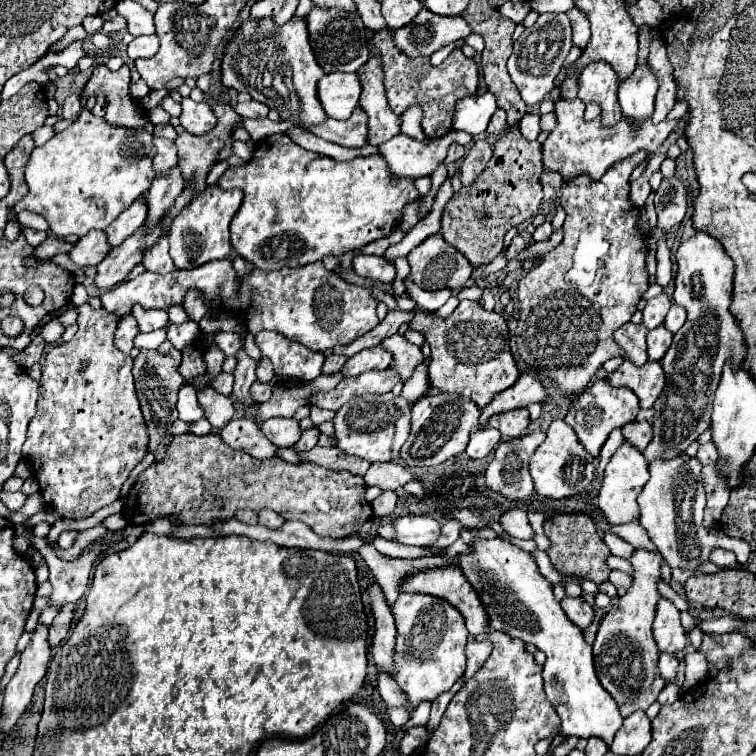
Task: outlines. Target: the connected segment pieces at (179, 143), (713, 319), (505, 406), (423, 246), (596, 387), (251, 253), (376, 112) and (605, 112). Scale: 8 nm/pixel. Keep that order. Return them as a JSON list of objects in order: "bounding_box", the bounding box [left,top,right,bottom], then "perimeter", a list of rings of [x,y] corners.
[{"bounding_box":[174,89,242,195],"perimeter":[[[198,89],[198,101],[208,101],[208,103],[210,103],[210,107],[212,107],[212,111],[214,111],[218,123],[214,125],[214,129],[210,129],[210,131],[204,133],[204,135],[182,133],[182,135],[178,135],[178,139],[174,141],[176,147],[178,147],[178,167],[180,167],[182,175],[184,175],[184,189],[192,189],[194,195],[200,195],[200,193],[206,189],[206,175],[208,175],[208,171],[210,171],[212,165],[218,161],[218,155],[220,155],[220,151],[224,149],[226,141],[232,137],[232,127],[242,121],[242,117],[234,111],[234,107],[232,107],[230,103],[226,103],[224,99],[212,99],[210,95],[206,95],[206,93],[202,93],[202,91]]]},{"bounding_box":[644,231,746,463],"perimeter":[[[696,231],[690,239],[682,241],[676,251],[678,275],[674,303],[688,311],[686,325],[674,335],[670,349],[662,359],[662,369],[666,373],[666,389],[656,401],[652,427],[654,439],[644,449],[644,457],[650,463],[654,457],[676,457],[684,453],[686,447],[698,439],[698,435],[710,427],[714,391],[720,381],[722,367],[726,359],[732,357],[734,365],[740,365],[746,347],[742,331],[730,313],[734,263],[726,255],[718,239],[704,231]]]},{"bounding_box":[480,375,546,429],"perimeter":[[[520,375],[512,387],[498,393],[490,401],[490,405],[486,405],[482,409],[480,429],[484,429],[488,425],[488,419],[492,415],[510,411],[510,409],[518,409],[518,407],[526,407],[530,403],[540,403],[544,397],[546,397],[546,389],[542,387],[542,383],[538,379],[534,379],[532,375]]]},{"bounding_box":[408,233,472,291],"perimeter":[[[440,233],[422,241],[410,251],[408,263],[412,267],[412,281],[428,291],[462,289],[472,273],[472,265],[458,249],[442,239]]]},{"bounding_box":[566,379,640,457],"perimeter":[[[598,379],[596,383],[592,383],[576,401],[574,407],[570,407],[568,415],[566,415],[566,423],[576,431],[578,441],[588,449],[588,453],[592,457],[598,457],[600,447],[604,445],[606,437],[610,435],[612,429],[616,427],[624,427],[626,423],[634,421],[636,415],[640,411],[638,405],[638,397],[632,389],[626,387],[612,387],[606,379]]]},{"bounding_box":[216,133,418,271],"perimeter":[[[280,133],[258,141],[252,159],[240,167],[228,167],[216,185],[240,189],[244,193],[240,217],[234,217],[230,225],[232,247],[240,257],[264,271],[302,267],[306,263],[320,261],[326,255],[342,257],[346,251],[358,251],[370,241],[386,237],[400,223],[404,205],[418,197],[414,183],[406,177],[394,177],[380,155],[356,157],[352,161],[340,163],[330,157],[306,151],[288,135]]]},{"bounding_box":[360,49,400,145],"perimeter":[[[370,49],[370,59],[362,67],[362,97],[360,107],[368,115],[368,143],[382,145],[392,137],[400,135],[400,117],[388,107],[384,85],[382,85],[382,67],[378,65],[378,55]]]},{"bounding_box":[578,61,622,127],"perimeter":[[[604,61],[590,63],[580,75],[578,97],[584,103],[600,105],[600,109],[602,109],[600,121],[604,127],[616,125],[622,117],[622,111],[618,109],[616,89],[618,89],[618,75]]]}]

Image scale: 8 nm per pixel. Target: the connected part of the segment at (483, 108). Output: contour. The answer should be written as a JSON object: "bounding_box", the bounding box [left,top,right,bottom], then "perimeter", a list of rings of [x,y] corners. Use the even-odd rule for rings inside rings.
{"bounding_box":[454,91,498,135],"perimeter":[[[486,91],[484,95],[470,95],[458,101],[456,105],[456,119],[454,119],[454,129],[462,129],[470,135],[484,133],[488,127],[490,117],[498,109],[494,93]]]}

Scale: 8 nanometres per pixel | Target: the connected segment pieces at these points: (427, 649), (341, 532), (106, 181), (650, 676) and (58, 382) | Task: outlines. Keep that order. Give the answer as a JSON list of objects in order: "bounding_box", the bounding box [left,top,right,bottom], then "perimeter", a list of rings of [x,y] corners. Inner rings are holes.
[{"bounding_box":[392,593,468,705],"perimeter":[[[402,593],[392,613],[398,627],[394,679],[412,705],[418,705],[424,699],[434,701],[440,693],[448,691],[466,669],[464,651],[468,629],[464,617],[448,601],[426,593]]]},{"bounding_box":[122,435,372,537],"perimeter":[[[176,435],[166,457],[160,463],[150,465],[144,473],[140,473],[136,485],[130,489],[122,515],[128,519],[130,525],[142,525],[148,521],[154,521],[162,515],[176,515],[178,521],[186,525],[210,525],[212,519],[228,519],[234,517],[238,509],[272,509],[284,517],[284,521],[302,521],[320,537],[348,537],[358,533],[366,521],[372,519],[372,507],[364,499],[366,483],[362,477],[354,477],[346,471],[332,471],[318,467],[314,463],[298,463],[292,465],[280,457],[270,459],[254,459],[248,453],[234,451],[230,445],[226,445],[220,435]]]},{"bounding_box":[13,109,154,237],"perimeter":[[[84,109],[76,123],[32,151],[26,165],[28,193],[13,209],[42,215],[54,237],[84,237],[92,229],[104,231],[148,191],[154,179],[154,169],[150,169],[152,155],[154,143],[150,133],[106,125],[106,121]]]},{"bounding_box":[592,549,666,715],"perimeter":[[[646,549],[634,551],[630,557],[634,567],[634,585],[602,617],[592,647],[598,679],[618,703],[622,715],[630,715],[636,709],[646,711],[656,701],[660,689],[666,685],[658,677],[658,649],[652,639],[652,621],[660,601],[660,593],[656,589],[656,581],[660,579],[660,561],[662,557],[658,553],[650,553]]]},{"bounding_box":[22,305,148,519],"perimeter":[[[90,305],[73,307],[79,313],[78,333],[70,343],[62,343],[50,349],[42,361],[38,409],[36,417],[28,425],[22,457],[30,461],[44,501],[48,501],[48,505],[60,517],[84,519],[120,497],[120,487],[128,473],[142,461],[148,451],[148,433],[134,387],[134,361],[114,345],[114,333],[120,319],[114,317],[114,313],[104,309],[96,311]]]}]

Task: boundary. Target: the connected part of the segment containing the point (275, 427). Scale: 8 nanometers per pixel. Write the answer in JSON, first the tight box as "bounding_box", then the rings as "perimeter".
{"bounding_box":[260,417,302,447],"perimeter":[[[274,417],[274,419],[266,419],[260,425],[260,431],[270,437],[270,441],[276,447],[294,447],[294,443],[298,441],[302,429],[298,425],[298,421],[290,419],[290,417]]]}

